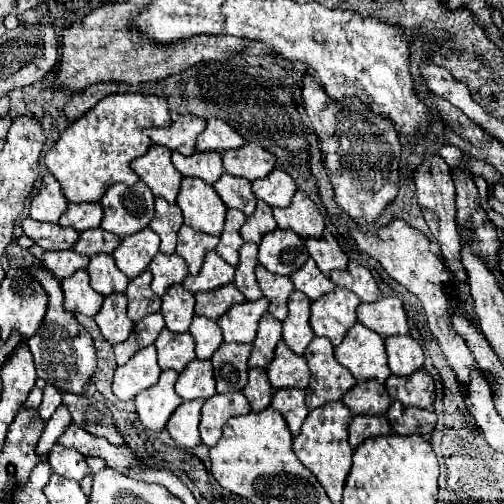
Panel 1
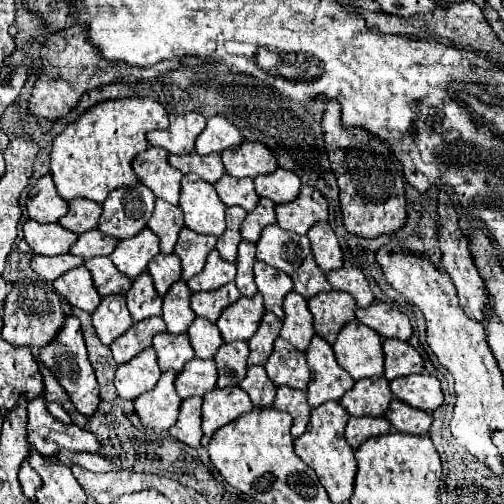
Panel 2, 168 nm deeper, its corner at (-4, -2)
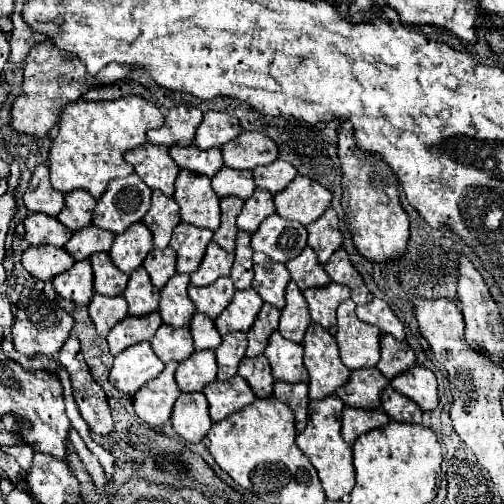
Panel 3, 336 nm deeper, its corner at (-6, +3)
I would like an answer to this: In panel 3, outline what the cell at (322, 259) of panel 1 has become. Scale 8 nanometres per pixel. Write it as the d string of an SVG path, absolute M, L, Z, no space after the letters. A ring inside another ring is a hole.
M326 209L326 213L318 221L306 225L306 229L308 229L308 245L316 251L318 261L324 265L330 259L330 255L342 245L344 239L338 227L336 211Z

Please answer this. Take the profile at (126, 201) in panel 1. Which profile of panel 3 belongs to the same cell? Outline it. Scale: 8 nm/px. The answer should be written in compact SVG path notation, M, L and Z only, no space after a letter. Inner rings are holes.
M132 173L122 179L112 179L106 193L98 199L92 213L92 225L112 231L114 235L126 231L132 223L142 221L150 207L150 187Z

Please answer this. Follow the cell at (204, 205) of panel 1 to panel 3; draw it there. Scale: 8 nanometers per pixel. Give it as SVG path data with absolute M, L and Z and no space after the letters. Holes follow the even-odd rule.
M182 169L176 177L172 199L180 207L180 219L194 227L216 231L220 225L220 199L210 185L210 177Z

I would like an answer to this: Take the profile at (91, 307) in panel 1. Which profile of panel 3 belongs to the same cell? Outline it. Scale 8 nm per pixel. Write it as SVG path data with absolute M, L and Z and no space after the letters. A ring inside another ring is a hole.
M86 259L86 261L76 261L68 271L56 275L52 279L52 285L60 297L70 299L76 305L88 305L90 297L94 295L92 281L94 281L92 265L90 259Z

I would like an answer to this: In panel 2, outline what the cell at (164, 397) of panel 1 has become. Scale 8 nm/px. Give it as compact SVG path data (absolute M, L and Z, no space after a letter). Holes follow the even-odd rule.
M168 370L160 376L154 390L140 394L134 400L134 410L142 420L144 428L150 430L168 430L178 420L180 410L180 396L174 388L176 370Z

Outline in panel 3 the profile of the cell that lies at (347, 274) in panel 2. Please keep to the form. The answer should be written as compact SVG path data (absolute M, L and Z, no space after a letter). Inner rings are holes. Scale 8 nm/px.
M342 247L336 249L334 255L324 263L324 269L334 283L342 283L342 285L350 287L352 301L356 305L364 305L368 301L368 289L366 289L360 273L352 267L352 263Z

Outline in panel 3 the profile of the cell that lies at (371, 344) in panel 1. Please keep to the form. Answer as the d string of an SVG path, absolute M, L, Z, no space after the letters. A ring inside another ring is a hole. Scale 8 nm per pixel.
M352 299L344 301L338 307L338 333L336 333L336 341L340 347L340 357L344 361L346 367L350 369L360 369L360 367L376 367L378 357L380 357L380 329L368 323L358 321L356 313L356 303Z

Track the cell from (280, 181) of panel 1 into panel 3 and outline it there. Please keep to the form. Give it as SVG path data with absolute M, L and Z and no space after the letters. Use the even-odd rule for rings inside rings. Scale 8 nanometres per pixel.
M276 159L274 163L266 167L256 167L254 169L254 181L260 189L268 189L270 193L280 193L282 189L288 187L288 183L298 175L298 171L282 159Z

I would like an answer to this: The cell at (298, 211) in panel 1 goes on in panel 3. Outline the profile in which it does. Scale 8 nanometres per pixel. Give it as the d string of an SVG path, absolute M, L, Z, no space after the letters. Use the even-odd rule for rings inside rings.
M298 175L282 193L274 195L276 213L284 219L300 221L302 225L310 225L316 221L332 201L332 193L320 183Z

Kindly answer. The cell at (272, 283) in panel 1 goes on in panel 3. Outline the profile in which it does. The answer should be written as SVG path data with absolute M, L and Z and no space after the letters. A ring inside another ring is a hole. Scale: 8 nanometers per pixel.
M254 253L252 261L254 261L252 287L260 293L262 301L274 305L276 309L282 309L284 307L284 289L290 281L288 269L264 253Z

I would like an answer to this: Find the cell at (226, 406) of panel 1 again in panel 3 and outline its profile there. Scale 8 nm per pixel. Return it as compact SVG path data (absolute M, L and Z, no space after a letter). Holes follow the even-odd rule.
M240 375L228 381L212 381L202 389L202 393L208 397L210 415L214 423L226 419L230 413L240 411L256 399L250 385Z

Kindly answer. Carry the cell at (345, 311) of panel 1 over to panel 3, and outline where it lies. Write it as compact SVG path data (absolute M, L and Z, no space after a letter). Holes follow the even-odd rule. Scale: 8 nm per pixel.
M328 283L326 287L312 287L304 291L304 297L310 307L310 317L314 323L336 333L336 307L350 299L350 289L346 285Z

